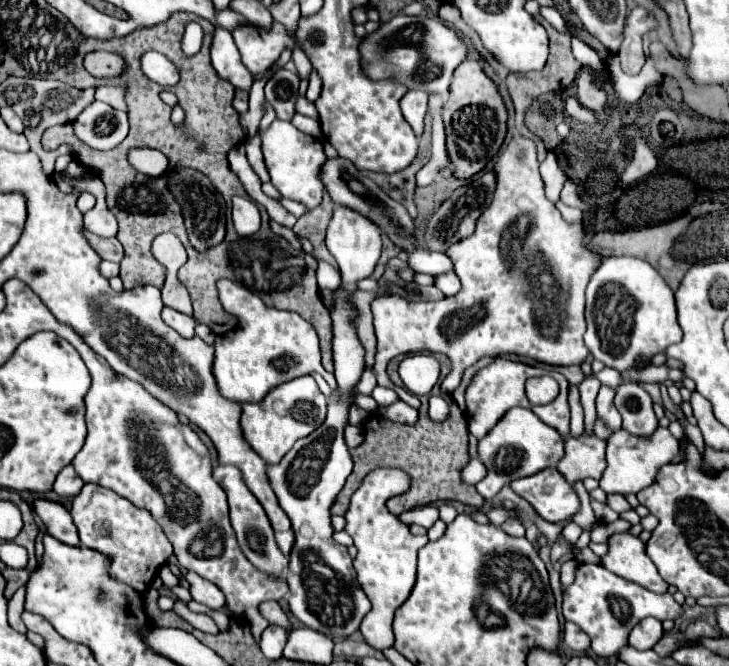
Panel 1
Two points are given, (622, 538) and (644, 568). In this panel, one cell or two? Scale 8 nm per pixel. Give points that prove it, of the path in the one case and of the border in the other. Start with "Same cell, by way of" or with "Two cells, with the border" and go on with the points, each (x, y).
Same cell, by way of (628, 555)

